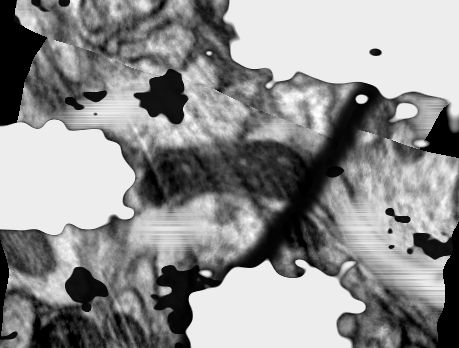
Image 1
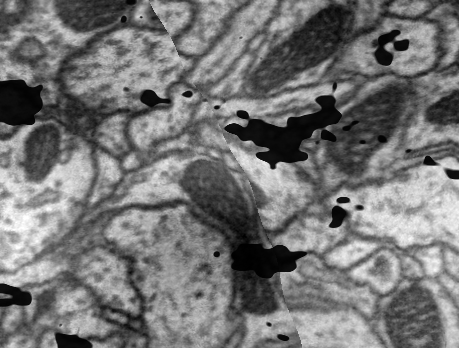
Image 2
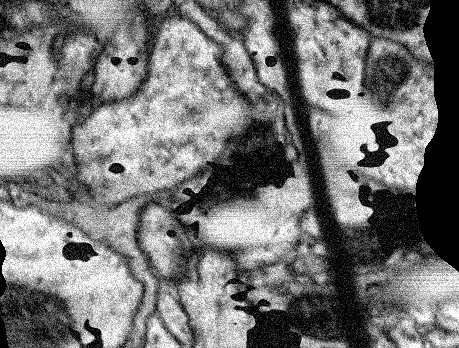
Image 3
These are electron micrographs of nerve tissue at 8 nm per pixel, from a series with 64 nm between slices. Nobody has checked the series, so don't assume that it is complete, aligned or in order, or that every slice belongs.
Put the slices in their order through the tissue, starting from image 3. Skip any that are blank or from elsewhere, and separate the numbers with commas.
3, 2, 1

